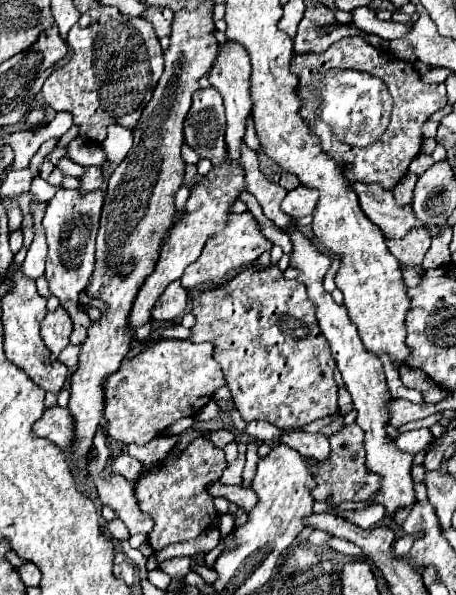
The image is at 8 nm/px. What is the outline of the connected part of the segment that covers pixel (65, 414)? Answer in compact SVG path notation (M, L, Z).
M50 407L44 415L34 423L32 433L36 437L44 437L58 445L62 451L68 451L72 445L72 415L64 407Z

